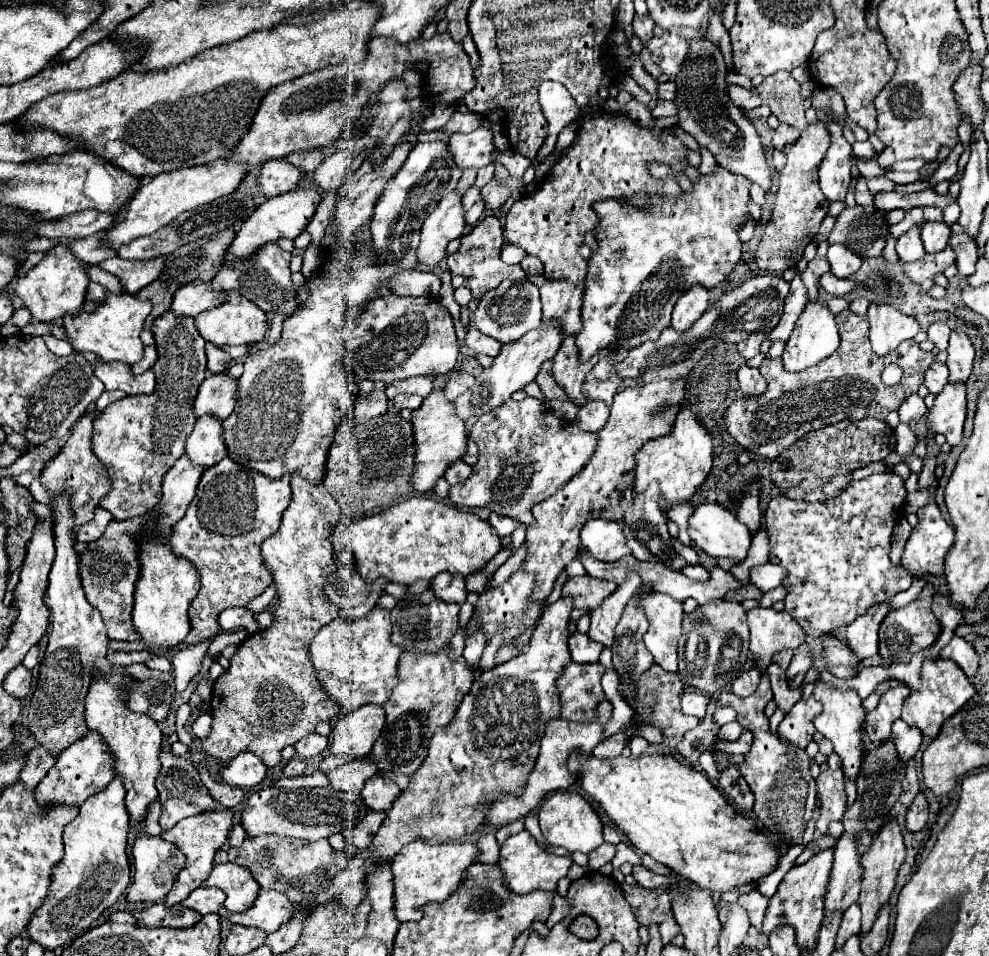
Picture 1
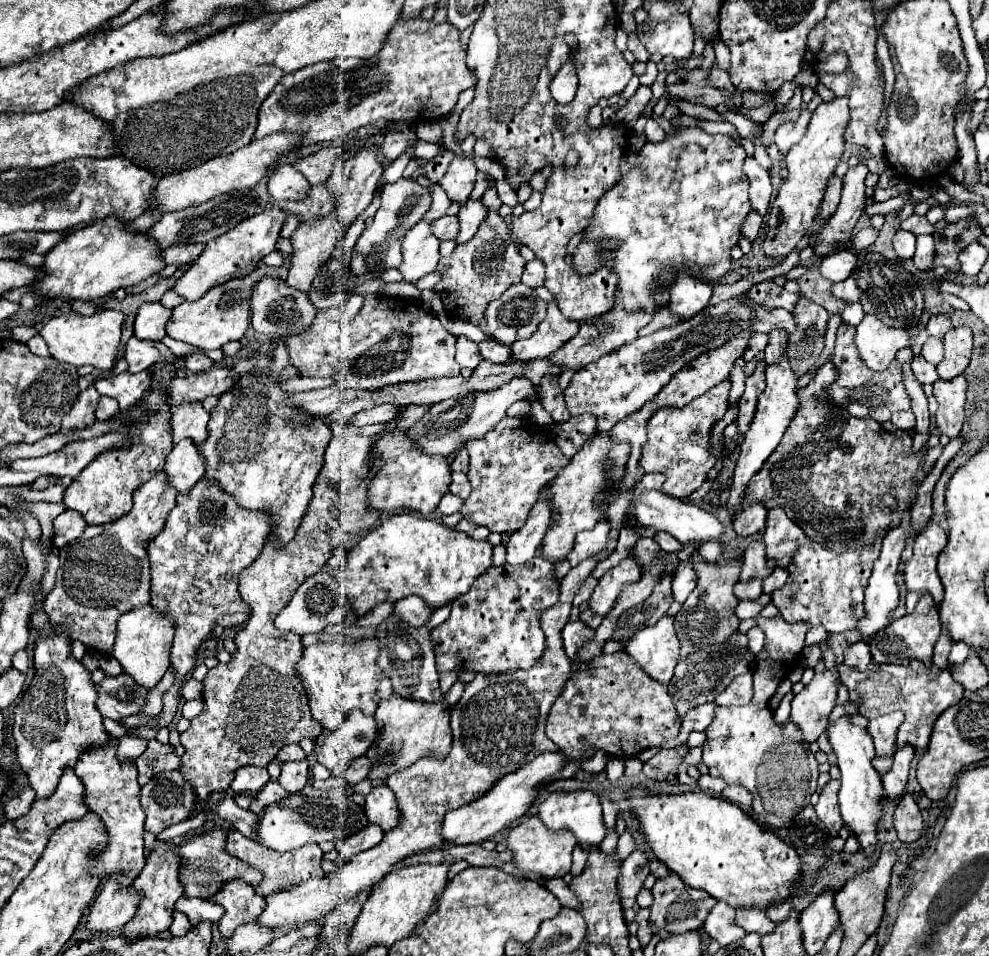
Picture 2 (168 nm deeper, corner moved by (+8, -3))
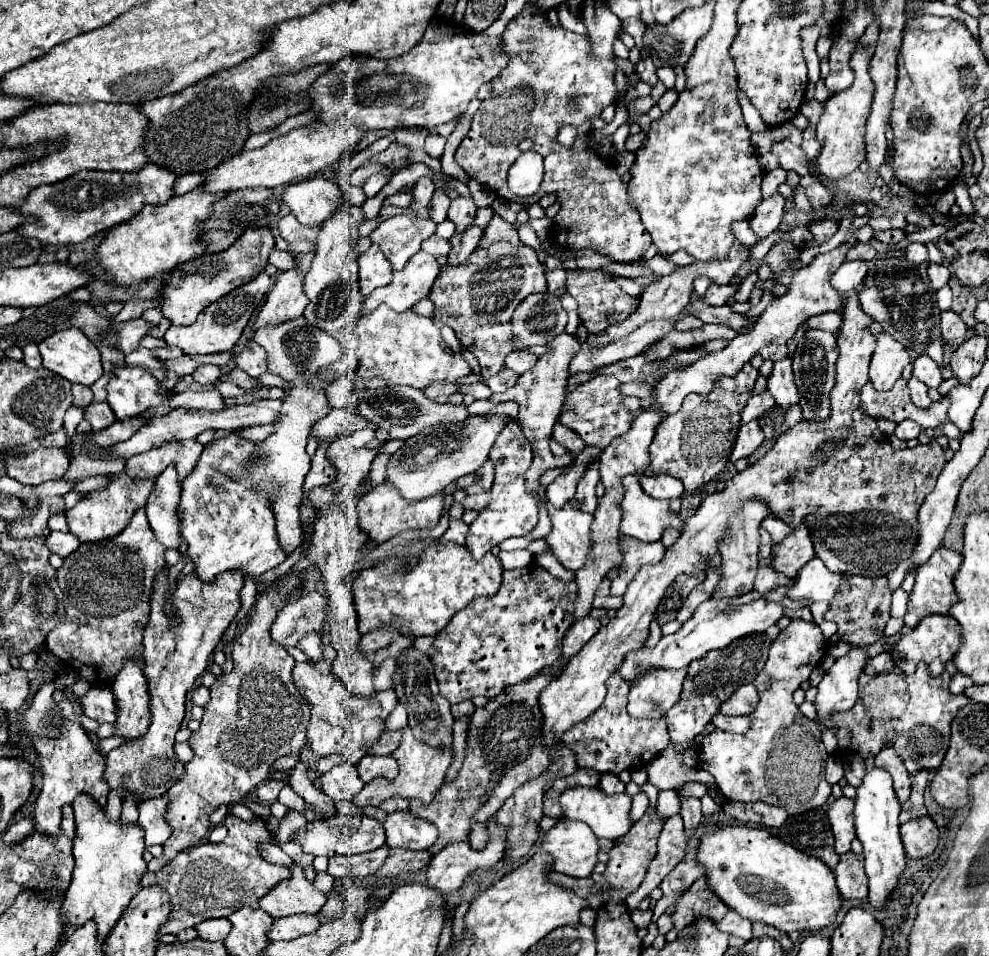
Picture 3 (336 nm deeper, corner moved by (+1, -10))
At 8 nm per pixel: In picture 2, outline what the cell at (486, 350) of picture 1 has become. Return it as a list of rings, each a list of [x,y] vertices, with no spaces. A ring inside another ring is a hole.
[[[481,342],[479,350],[481,350],[481,356],[485,360],[491,360],[491,362],[503,364],[503,362],[507,362],[511,358],[511,348],[503,346],[499,342]]]

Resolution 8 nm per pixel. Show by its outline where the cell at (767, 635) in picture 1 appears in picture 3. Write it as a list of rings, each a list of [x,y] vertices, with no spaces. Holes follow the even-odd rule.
[[[792,619],[792,623],[780,631],[780,635],[774,639],[768,651],[768,661],[764,669],[754,677],[754,685],[760,695],[760,703],[750,715],[750,729],[742,735],[736,733],[724,733],[724,731],[712,731],[704,737],[700,747],[700,767],[714,775],[718,789],[726,799],[732,801],[762,801],[770,805],[784,807],[790,815],[800,815],[804,811],[812,811],[816,807],[822,807],[830,795],[830,783],[824,777],[824,767],[828,753],[822,743],[822,731],[820,727],[806,719],[798,707],[794,705],[793,693],[800,687],[802,681],[808,679],[808,675],[818,667],[822,657],[826,655],[828,645],[822,639],[822,631],[816,623],[808,623],[802,619]]]

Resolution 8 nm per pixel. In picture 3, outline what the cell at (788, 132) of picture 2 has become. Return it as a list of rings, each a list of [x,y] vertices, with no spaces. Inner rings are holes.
[[[810,127],[810,129],[804,129],[804,133],[802,133],[802,149],[806,151],[806,155],[810,157],[810,159],[814,159],[816,155],[818,155],[818,149],[820,149],[820,145],[818,145],[818,141],[816,141],[816,133],[814,133],[814,127]]]

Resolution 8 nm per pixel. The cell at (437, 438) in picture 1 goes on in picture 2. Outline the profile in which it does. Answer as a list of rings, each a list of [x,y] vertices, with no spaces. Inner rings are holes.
[[[387,432],[383,434],[369,456],[369,464],[377,464],[381,460],[381,468],[375,472],[369,486],[369,510],[377,510],[379,516],[389,516],[395,510],[413,510],[423,516],[429,516],[441,498],[449,492],[451,470],[447,458],[427,456],[423,454],[405,432]]]

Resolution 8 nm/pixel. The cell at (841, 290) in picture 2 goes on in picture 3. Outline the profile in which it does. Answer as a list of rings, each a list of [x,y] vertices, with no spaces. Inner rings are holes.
[[[904,257],[886,259],[890,259],[890,267],[884,267],[884,271],[878,271],[876,267],[874,277],[864,281],[864,287],[858,293],[860,305],[866,315],[884,325],[892,337],[906,345],[906,349],[922,353],[930,341],[940,337],[940,309],[936,303],[936,291],[930,281],[926,281],[926,265],[910,265]]]

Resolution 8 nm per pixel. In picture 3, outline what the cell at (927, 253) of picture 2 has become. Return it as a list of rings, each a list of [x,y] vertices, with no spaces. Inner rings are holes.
[[[928,263],[926,273],[928,273],[928,279],[930,279],[934,289],[944,287],[948,283],[948,279],[950,279],[950,271],[944,265],[938,265],[938,263]]]

